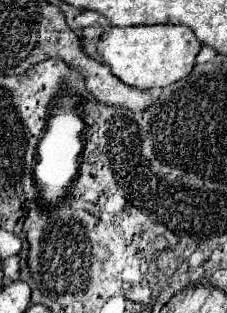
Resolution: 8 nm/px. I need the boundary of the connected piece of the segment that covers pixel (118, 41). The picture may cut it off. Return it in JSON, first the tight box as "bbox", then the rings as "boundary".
{"bbox":[99,24,201,90],"boundary":[[[159,24],[159,26],[129,26],[129,28],[111,28],[99,40],[99,54],[103,62],[113,70],[113,74],[139,90],[165,88],[181,78],[185,78],[193,66],[195,56],[201,50],[201,42],[187,26]]]}

